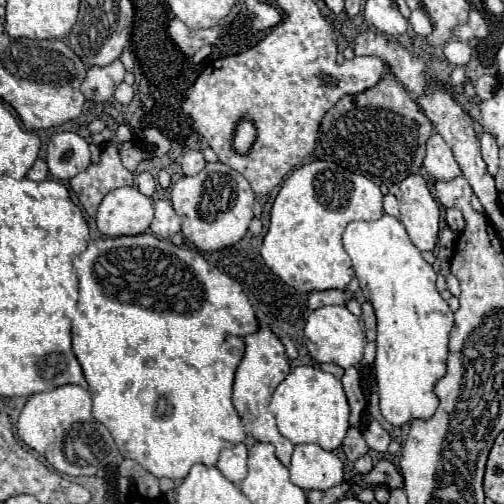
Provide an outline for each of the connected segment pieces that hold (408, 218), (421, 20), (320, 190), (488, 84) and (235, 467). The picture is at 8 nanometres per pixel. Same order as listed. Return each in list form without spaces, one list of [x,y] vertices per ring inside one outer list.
[[[411,174],[399,183],[397,195],[401,224],[405,226],[411,242],[421,250],[433,250],[439,234],[439,206],[429,192],[423,176]]]
[[[417,8],[417,10],[411,14],[409,22],[411,22],[413,30],[415,30],[417,34],[421,34],[421,36],[429,36],[429,34],[433,32],[433,24],[431,24],[431,20],[429,20],[429,16],[427,16],[427,12],[425,12],[423,8]]]
[[[311,162],[297,168],[281,186],[273,208],[271,208],[271,226],[265,234],[261,256],[265,264],[291,288],[297,292],[315,292],[315,290],[345,290],[355,276],[351,258],[343,248],[343,232],[349,222],[355,220],[379,220],[383,216],[383,194],[379,186],[367,180],[361,174],[343,170],[335,162]]]
[[[481,76],[481,78],[475,82],[475,92],[477,92],[479,100],[491,98],[495,90],[497,90],[497,78],[493,78],[493,76]]]
[[[235,444],[231,448],[225,448],[219,456],[217,468],[223,472],[223,476],[227,480],[231,480],[233,484],[239,484],[247,472],[247,448],[245,448],[245,444]]]

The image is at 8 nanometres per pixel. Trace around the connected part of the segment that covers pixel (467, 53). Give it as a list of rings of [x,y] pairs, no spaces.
[[[449,40],[443,48],[443,54],[455,66],[465,66],[471,60],[471,48],[461,40]]]

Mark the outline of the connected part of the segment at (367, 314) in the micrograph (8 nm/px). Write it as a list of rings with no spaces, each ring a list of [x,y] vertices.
[[[363,302],[363,322],[365,322],[365,336],[369,342],[375,340],[375,314],[373,314],[373,306],[369,302]]]

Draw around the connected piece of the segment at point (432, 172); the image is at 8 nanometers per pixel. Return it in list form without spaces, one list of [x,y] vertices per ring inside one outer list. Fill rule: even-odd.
[[[437,132],[431,134],[431,138],[427,140],[427,154],[425,154],[423,166],[429,172],[429,176],[433,176],[439,182],[449,182],[461,176],[461,168],[455,162],[451,148],[445,144],[445,140]]]

